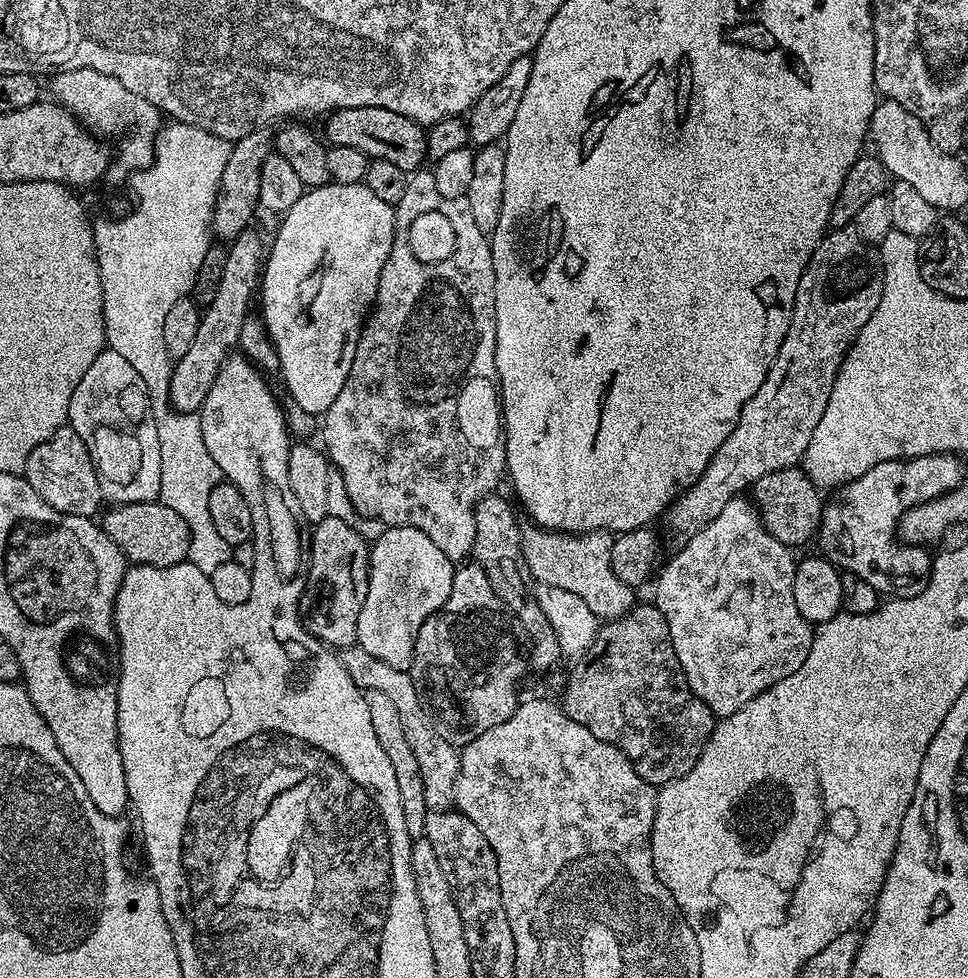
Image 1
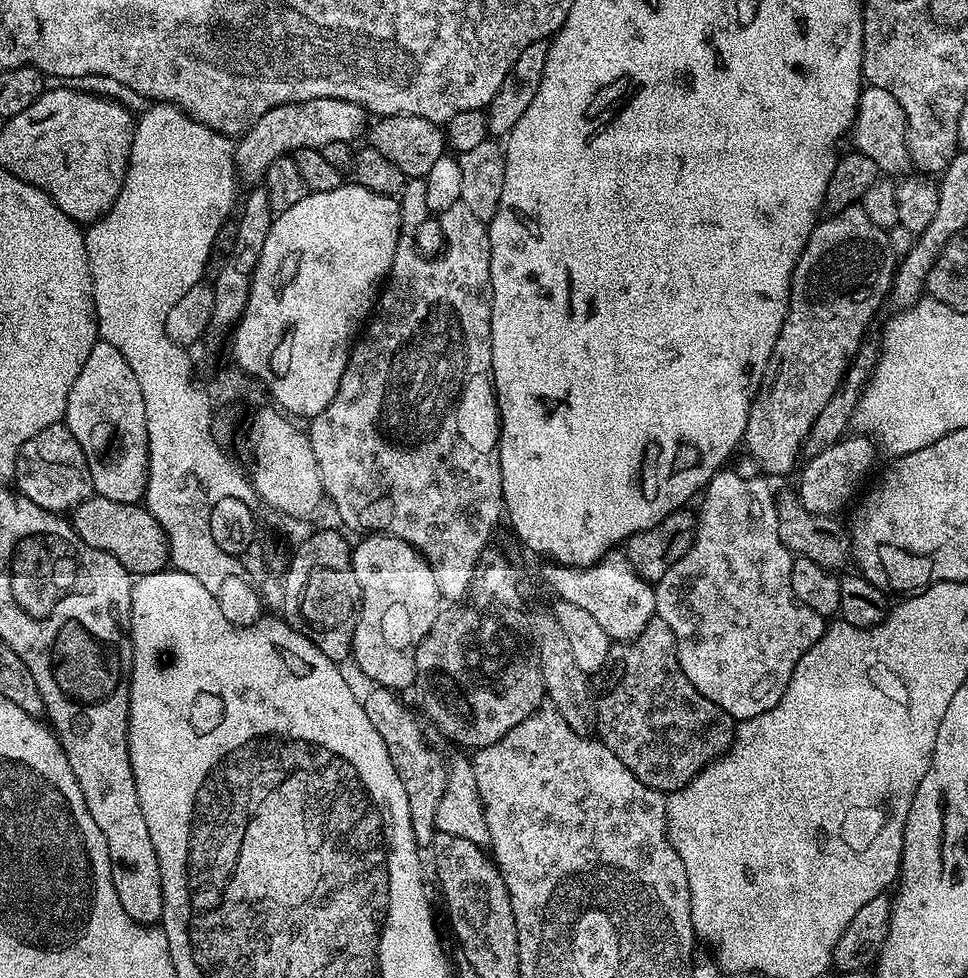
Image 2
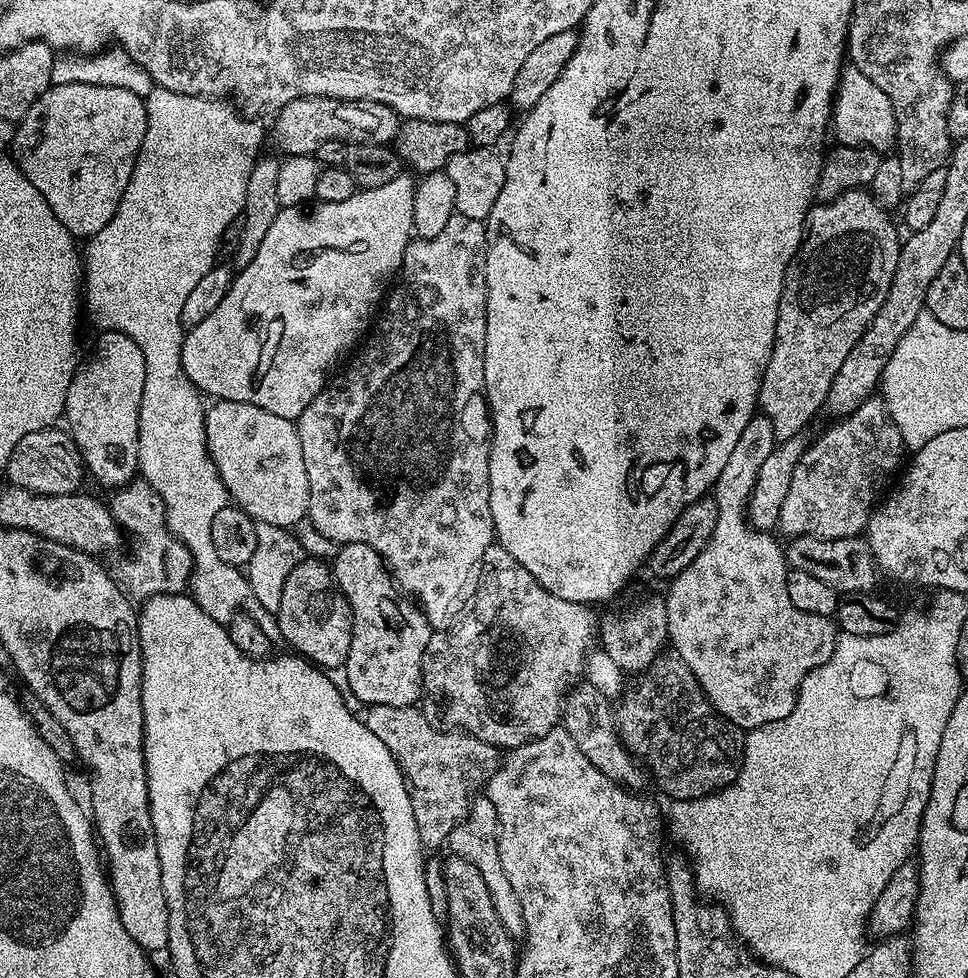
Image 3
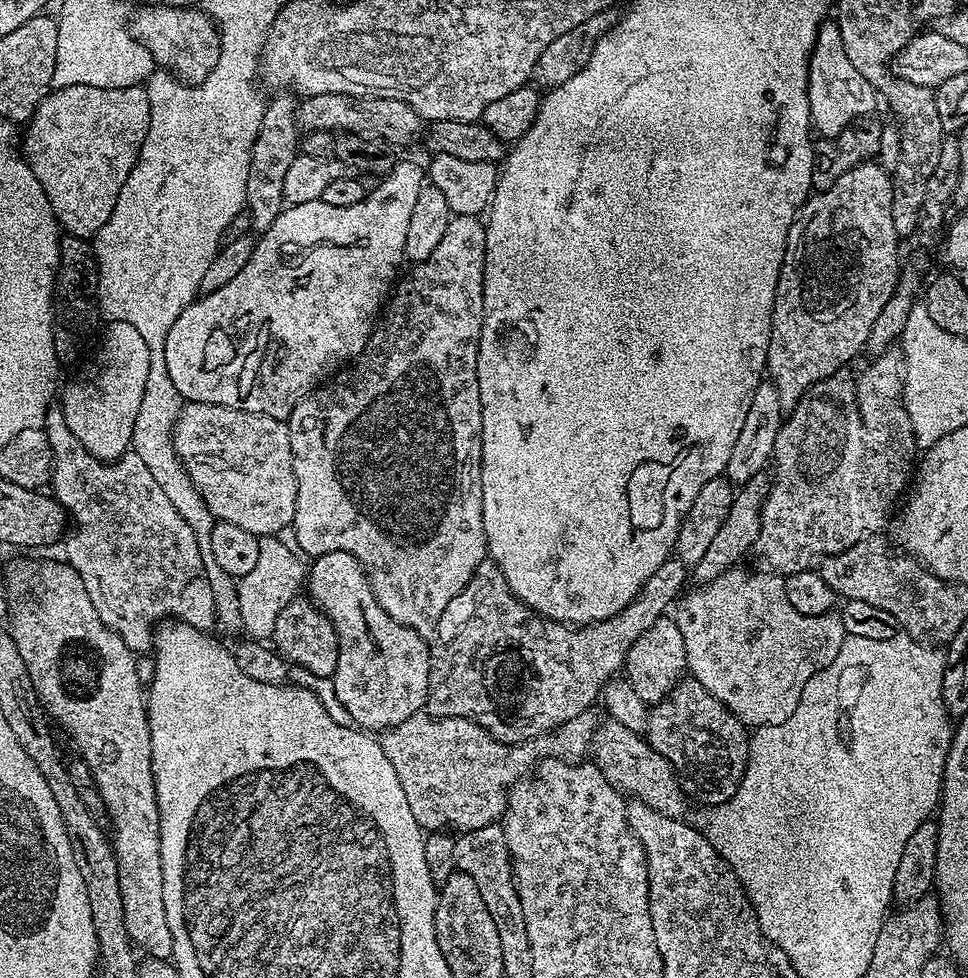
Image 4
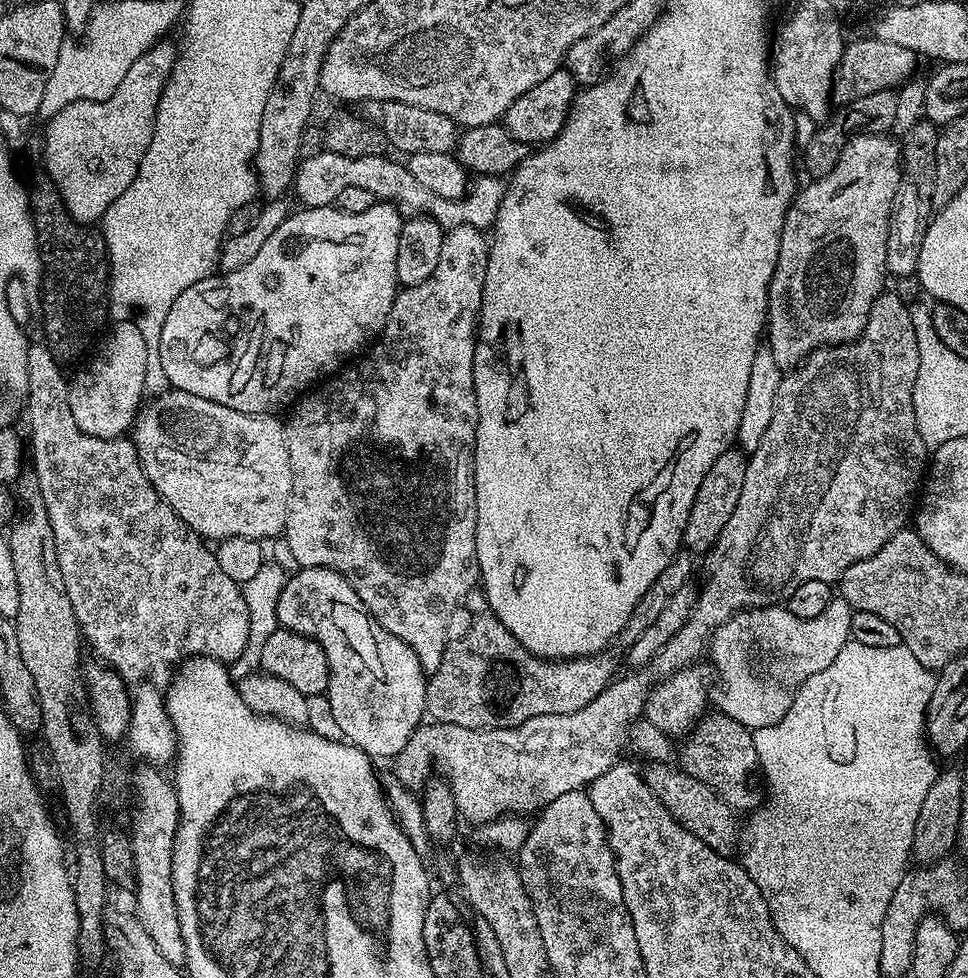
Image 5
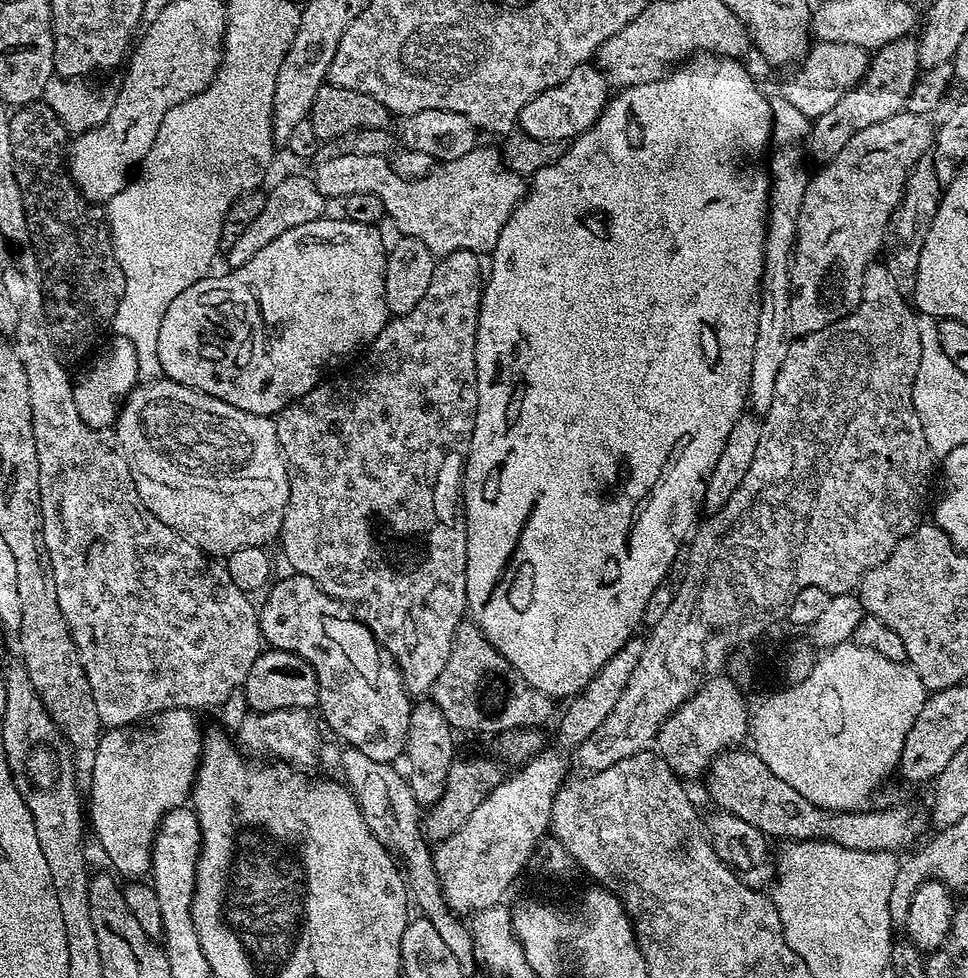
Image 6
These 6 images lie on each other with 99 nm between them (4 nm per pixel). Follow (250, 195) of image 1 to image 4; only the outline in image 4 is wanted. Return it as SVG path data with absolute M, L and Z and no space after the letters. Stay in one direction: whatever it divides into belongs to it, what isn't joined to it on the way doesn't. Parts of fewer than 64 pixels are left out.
M339 92L338 94L318 94L317 96L305 96L299 101L296 110L297 121L304 132L314 130L326 130L333 134L343 134L353 132L359 136L369 138L379 138L386 144L399 146L399 144L412 144L421 139L422 136L422 117L413 110L409 104L394 98L364 98L357 99L355 96L347 96Z

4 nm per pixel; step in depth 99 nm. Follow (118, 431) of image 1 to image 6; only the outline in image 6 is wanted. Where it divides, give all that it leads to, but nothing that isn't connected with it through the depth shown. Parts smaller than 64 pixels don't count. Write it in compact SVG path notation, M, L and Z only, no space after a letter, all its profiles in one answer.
M113 335L111 339L112 341L105 346L104 353L80 377L75 377L72 386L74 406L78 406L82 422L86 422L92 428L112 428L116 423L116 417L120 415L122 405L140 380L138 354L134 354L134 342L130 342L130 338L118 335Z

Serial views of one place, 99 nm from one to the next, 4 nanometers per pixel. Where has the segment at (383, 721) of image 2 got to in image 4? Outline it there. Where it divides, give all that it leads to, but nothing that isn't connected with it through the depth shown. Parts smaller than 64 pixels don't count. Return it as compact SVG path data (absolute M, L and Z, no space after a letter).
M592 710L586 711L551 734L538 736L527 744L507 744L496 740L486 730L482 730L482 726L466 718L433 718L428 714L417 714L406 718L406 722L387 729L383 733L382 743L386 758L390 758L390 766L394 766L394 774L398 774L398 782L402 782L406 802L410 802L410 811L414 813L414 822L418 822L418 826L423 828L425 833L441 830L462 833L497 823L508 808L508 791L519 780L525 779L533 765L541 758L583 761L589 755L592 736L596 732L598 717L594 713Z

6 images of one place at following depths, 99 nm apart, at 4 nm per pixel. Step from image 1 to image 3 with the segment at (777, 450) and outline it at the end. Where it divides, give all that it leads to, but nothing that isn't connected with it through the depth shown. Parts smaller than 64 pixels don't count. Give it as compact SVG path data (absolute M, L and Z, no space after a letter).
M855 188L827 202L813 203L812 207L808 209L804 240L800 243L800 251L792 259L784 275L782 298L778 306L776 341L772 347L770 362L766 366L766 374L760 380L758 408L763 416L770 418L770 426L774 428L777 441L783 442L790 439L791 436L801 435L805 431L803 428L815 418L816 411L819 408L821 411L825 407L828 391L834 382L834 374L838 374L842 362L846 362L846 354L850 354L850 350L854 350L854 342L858 342L858 338L862 338L866 326L870 326L874 314L878 314L878 306L882 306L882 302L886 302L886 290L890 290L890 282L894 282L894 266L898 266L898 254L902 243L902 236L896 233L896 228L888 216L891 215L881 208L880 203L872 197L871 191L863 188Z

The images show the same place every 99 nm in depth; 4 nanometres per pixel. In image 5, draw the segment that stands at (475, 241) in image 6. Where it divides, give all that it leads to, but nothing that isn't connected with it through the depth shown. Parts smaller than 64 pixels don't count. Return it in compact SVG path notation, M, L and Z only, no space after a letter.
M330 151L314 154L314 158L300 160L296 166L294 193L300 198L300 204L306 208L327 208L335 205L338 194L347 190L349 186L358 186L362 190L370 190L377 201L387 202L400 212L401 217L427 214L438 221L441 228L457 228L469 224L481 230L491 229L496 223L498 206L502 206L505 181L499 176L476 176L465 196L460 200L438 198L414 182L414 174L410 174L403 163L391 160L391 155L385 154L374 158L346 158L342 154Z

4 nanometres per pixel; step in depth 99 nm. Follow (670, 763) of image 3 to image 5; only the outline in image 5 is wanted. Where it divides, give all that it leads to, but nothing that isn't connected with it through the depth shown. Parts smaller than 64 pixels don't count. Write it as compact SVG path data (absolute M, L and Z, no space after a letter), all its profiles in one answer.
M712 711L701 716L695 728L683 737L681 744L684 745L678 748L679 767L687 776L706 782L733 810L755 810L765 799L766 792L758 779L760 759L754 750L752 732L724 712Z

